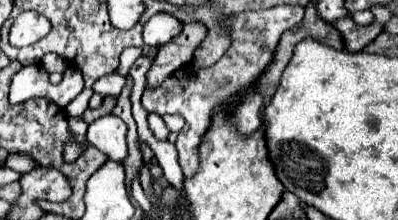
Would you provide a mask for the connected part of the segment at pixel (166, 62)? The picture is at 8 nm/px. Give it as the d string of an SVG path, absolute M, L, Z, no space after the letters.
M201 23L183 25L181 35L159 49L159 55L155 57L147 73L145 89L159 87L173 71L177 71L181 65L187 65L191 61L195 47L203 41L205 35L207 35L207 29Z

